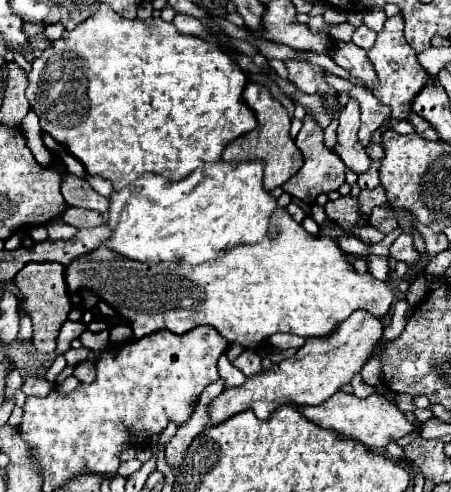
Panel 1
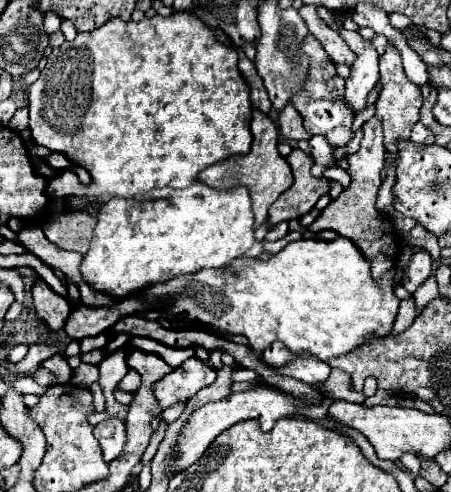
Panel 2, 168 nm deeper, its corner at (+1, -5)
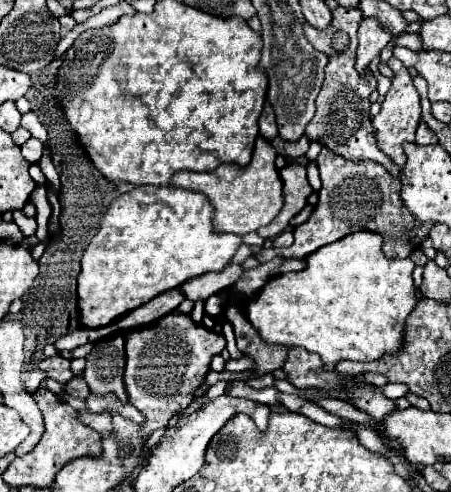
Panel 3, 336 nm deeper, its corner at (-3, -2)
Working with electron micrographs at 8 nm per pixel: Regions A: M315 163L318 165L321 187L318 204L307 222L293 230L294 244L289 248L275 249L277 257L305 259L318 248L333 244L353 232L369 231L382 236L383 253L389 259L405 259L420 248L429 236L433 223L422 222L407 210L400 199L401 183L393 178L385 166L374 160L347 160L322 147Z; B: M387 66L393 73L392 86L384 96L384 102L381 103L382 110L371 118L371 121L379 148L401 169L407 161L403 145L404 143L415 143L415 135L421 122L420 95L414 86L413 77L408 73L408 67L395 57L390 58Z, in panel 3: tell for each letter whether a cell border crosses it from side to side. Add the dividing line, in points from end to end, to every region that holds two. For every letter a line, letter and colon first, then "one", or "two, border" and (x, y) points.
A: one
B: one

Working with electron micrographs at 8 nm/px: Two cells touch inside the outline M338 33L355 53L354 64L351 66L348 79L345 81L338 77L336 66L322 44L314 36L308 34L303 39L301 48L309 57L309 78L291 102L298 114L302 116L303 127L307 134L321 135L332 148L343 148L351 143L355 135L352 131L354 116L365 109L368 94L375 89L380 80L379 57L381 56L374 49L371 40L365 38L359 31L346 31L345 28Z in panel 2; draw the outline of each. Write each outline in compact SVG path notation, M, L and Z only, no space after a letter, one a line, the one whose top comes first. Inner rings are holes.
M338 31L351 51L355 53L350 76L345 81L345 99L355 114L363 111L367 105L367 96L379 84L379 57L368 40L359 31Z
M311 34L303 39L302 51L309 57L309 78L302 90L293 97L291 104L302 116L303 127L311 136L321 135L332 148L346 147L354 138L352 125L354 110L348 106L345 99L345 79L338 77L336 66L322 44Z

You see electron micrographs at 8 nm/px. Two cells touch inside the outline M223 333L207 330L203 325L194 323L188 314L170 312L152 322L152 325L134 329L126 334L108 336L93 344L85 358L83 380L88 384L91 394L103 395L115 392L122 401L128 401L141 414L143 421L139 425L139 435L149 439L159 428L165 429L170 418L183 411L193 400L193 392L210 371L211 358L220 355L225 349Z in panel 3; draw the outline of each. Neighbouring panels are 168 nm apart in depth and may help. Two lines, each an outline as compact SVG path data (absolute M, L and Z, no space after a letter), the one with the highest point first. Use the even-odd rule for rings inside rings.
M177 311L170 312L166 314L166 316L162 316L152 322L152 325L148 325L142 327L140 329L134 329L124 334L125 337L125 356L126 356L126 365L123 374L123 382L125 385L125 391L127 394L127 401L135 406L141 414L143 414L143 421L139 425L139 435L142 439L149 439L153 436L154 432L158 431L159 428L165 429L168 424L170 418L172 418L175 414L179 414L183 411L193 400L193 392L195 389L201 384L206 375L210 371L210 363L211 358L216 354L220 355L221 352L225 349L226 340L223 336L223 333L215 333L214 331L207 330L203 325L198 325L194 323L194 320L190 318L188 314L179 314Z
M124 334L108 336L93 344L85 358L83 380L91 394L103 395L115 392L122 401L127 401L123 382L126 365Z

